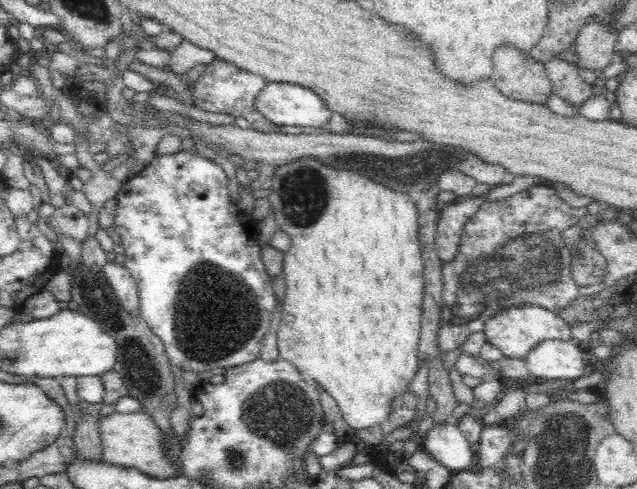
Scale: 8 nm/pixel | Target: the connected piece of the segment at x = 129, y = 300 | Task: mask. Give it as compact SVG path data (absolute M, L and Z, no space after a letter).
M107 260L100 270L103 278L108 281L116 296L122 301L124 309L130 313L140 313L139 299L137 296L137 285L132 273L123 264L114 260Z

